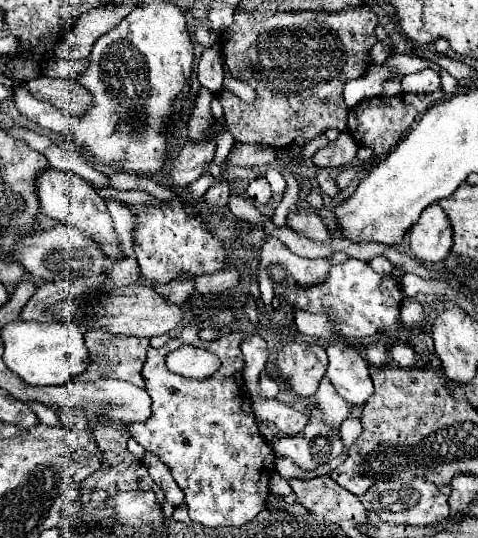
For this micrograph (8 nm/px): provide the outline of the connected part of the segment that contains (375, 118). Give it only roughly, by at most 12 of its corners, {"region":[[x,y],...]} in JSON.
{"region":[[400,93],[349,109],[348,131],[382,159],[440,93]]}

